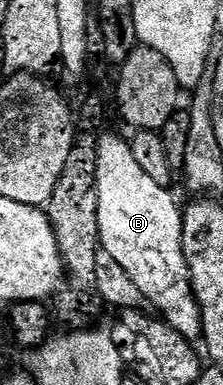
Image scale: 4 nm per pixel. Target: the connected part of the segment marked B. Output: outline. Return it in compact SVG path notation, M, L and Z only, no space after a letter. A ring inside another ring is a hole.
M104 132L99 139L99 154L97 155L96 189L99 206L97 219L100 221L99 243L102 249L109 251L121 267L125 267L129 279L141 287L151 307L155 307L162 320L174 327L187 341L198 342L203 336L201 323L201 307L197 307L195 292L191 286L189 267L185 263L183 254L183 213L181 205L171 198L171 189L157 183L145 175L145 170L137 163L136 156L131 150L131 142L125 136L118 137L115 133Z

